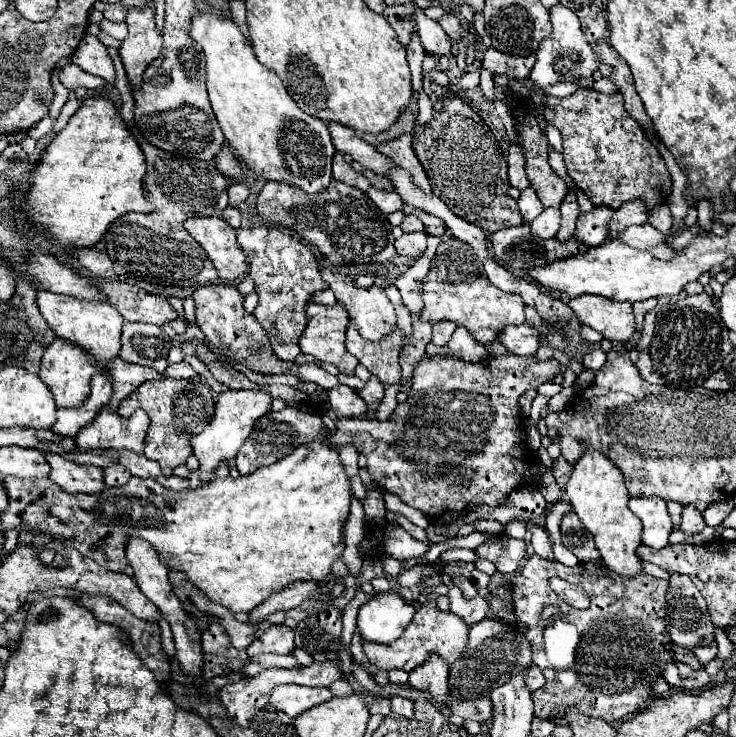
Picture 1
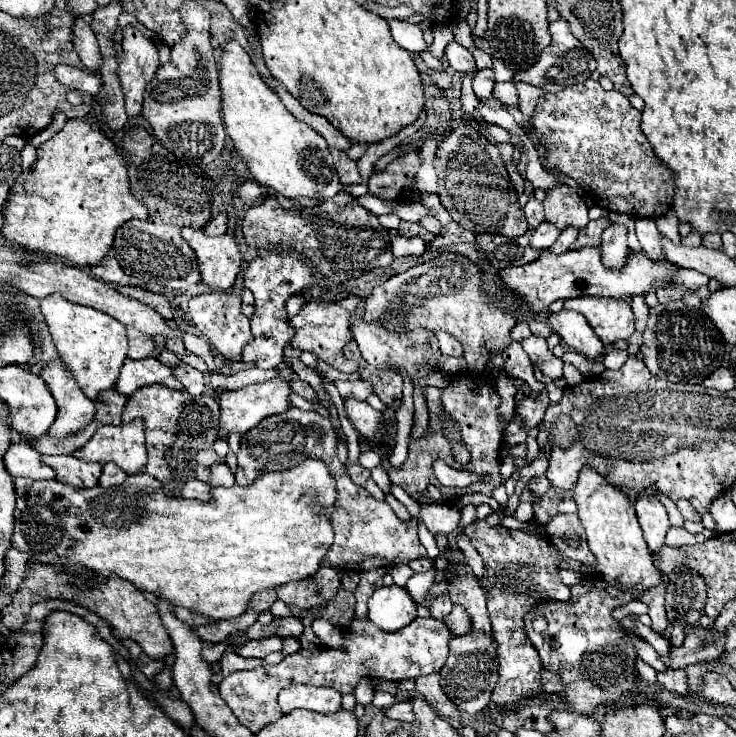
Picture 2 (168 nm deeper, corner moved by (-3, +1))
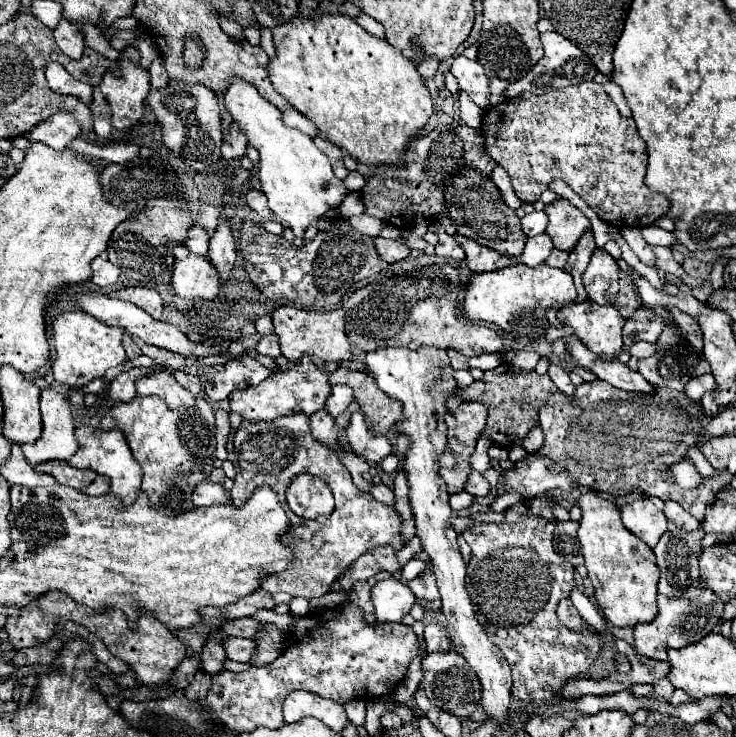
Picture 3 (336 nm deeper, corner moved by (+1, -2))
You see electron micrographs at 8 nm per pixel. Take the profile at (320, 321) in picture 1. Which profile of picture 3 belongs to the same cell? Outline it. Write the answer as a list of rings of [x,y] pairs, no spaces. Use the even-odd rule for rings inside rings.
[[[284,305],[284,307],[274,309],[272,321],[274,321],[276,335],[280,339],[282,355],[288,361],[298,361],[304,353],[310,359],[314,359],[314,363],[320,367],[328,361],[344,361],[352,357],[350,343],[344,331],[344,323],[346,323],[344,309],[332,309],[328,313],[322,313],[322,311],[306,311],[306,309]]]

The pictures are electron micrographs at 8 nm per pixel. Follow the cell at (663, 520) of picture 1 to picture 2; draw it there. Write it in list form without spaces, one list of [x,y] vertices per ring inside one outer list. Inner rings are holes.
[[[638,496],[636,502],[636,514],[638,514],[638,522],[644,530],[644,538],[648,542],[648,548],[652,552],[658,552],[660,546],[664,544],[664,536],[670,528],[670,520],[668,520],[668,512],[662,506],[662,502],[656,496]]]

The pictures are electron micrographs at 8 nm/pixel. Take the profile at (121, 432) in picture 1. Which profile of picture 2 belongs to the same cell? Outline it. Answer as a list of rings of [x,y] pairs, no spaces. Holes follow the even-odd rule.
[[[142,420],[112,426],[104,424],[88,440],[86,446],[74,452],[76,458],[86,462],[114,462],[128,474],[142,472],[146,464],[146,426]]]

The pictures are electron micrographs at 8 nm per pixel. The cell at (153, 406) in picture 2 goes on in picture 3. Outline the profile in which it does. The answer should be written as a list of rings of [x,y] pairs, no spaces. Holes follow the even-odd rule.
[[[136,397],[130,403],[120,403],[110,407],[102,421],[102,431],[120,429],[128,441],[128,447],[134,459],[140,463],[144,481],[142,489],[148,493],[150,507],[166,515],[180,515],[194,509],[192,489],[208,481],[208,475],[214,469],[214,451],[216,451],[216,425],[214,411],[206,399],[198,399],[194,409],[172,411],[158,397]]]

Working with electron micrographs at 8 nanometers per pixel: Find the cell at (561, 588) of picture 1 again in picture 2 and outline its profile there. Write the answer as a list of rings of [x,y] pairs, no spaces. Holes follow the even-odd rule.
[[[476,520],[464,530],[486,566],[480,586],[486,592],[492,636],[498,642],[500,660],[500,678],[491,692],[491,701],[504,705],[510,703],[510,698],[526,695],[524,692],[540,692],[542,664],[536,648],[526,636],[522,616],[528,612],[528,608],[538,604],[538,600],[570,600],[572,594],[570,588],[558,576],[558,566],[562,560],[558,556],[558,550],[546,536],[510,530],[504,526],[490,526],[486,520]]]

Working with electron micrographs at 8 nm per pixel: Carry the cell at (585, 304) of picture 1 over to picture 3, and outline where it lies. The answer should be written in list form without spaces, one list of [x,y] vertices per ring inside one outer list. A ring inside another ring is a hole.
[[[589,299],[584,303],[568,303],[560,311],[560,321],[564,325],[570,325],[574,329],[574,335],[582,339],[582,343],[602,359],[614,357],[622,349],[622,327],[626,321],[612,305],[596,305],[596,303],[590,303]]]

